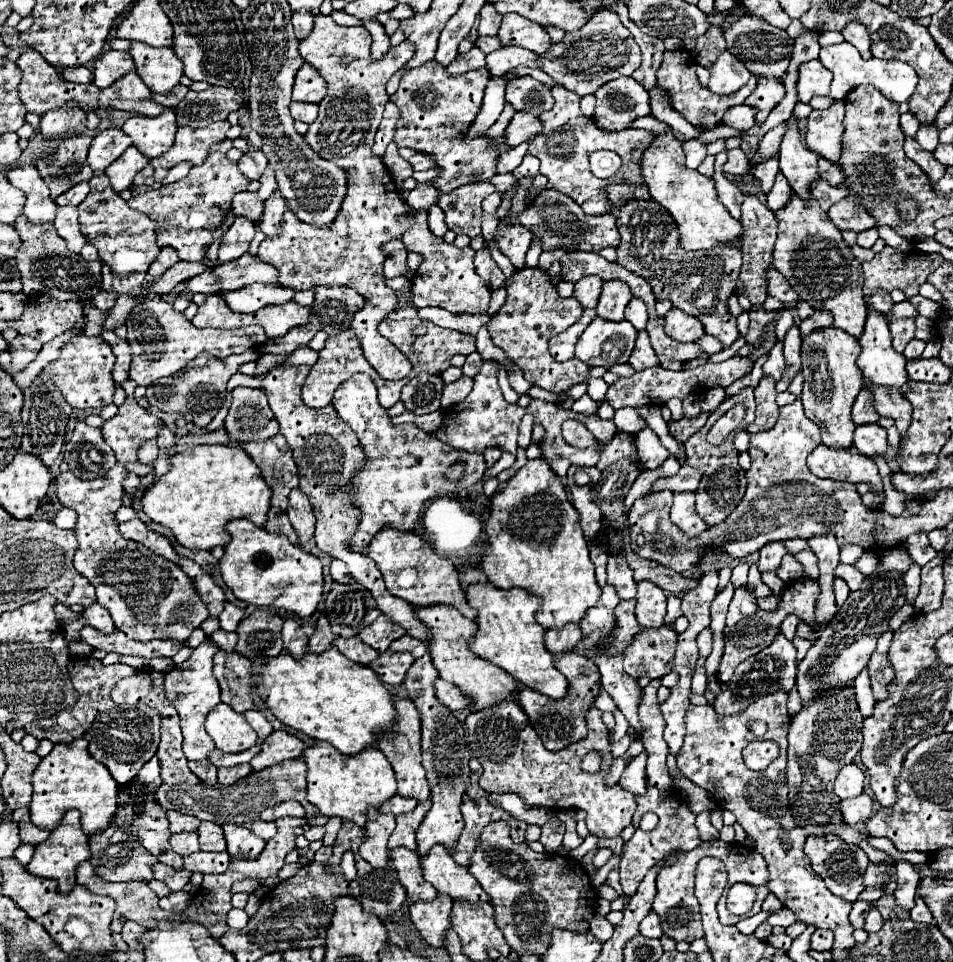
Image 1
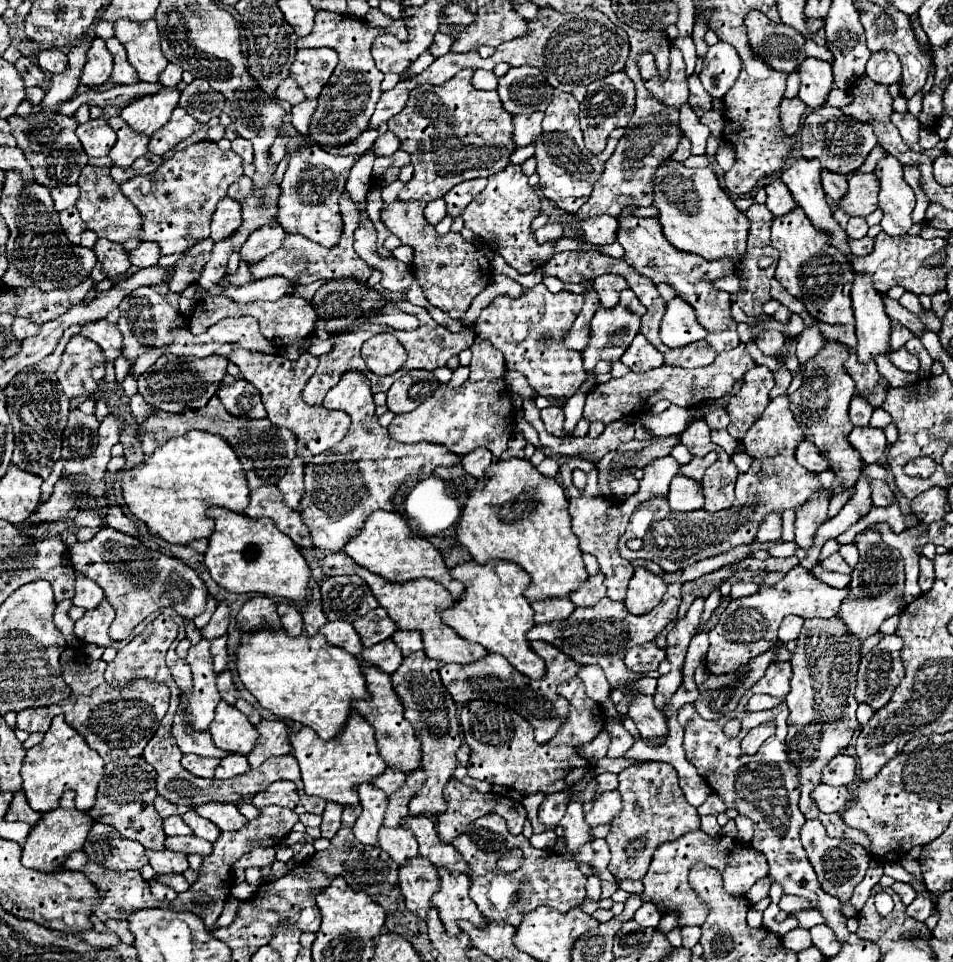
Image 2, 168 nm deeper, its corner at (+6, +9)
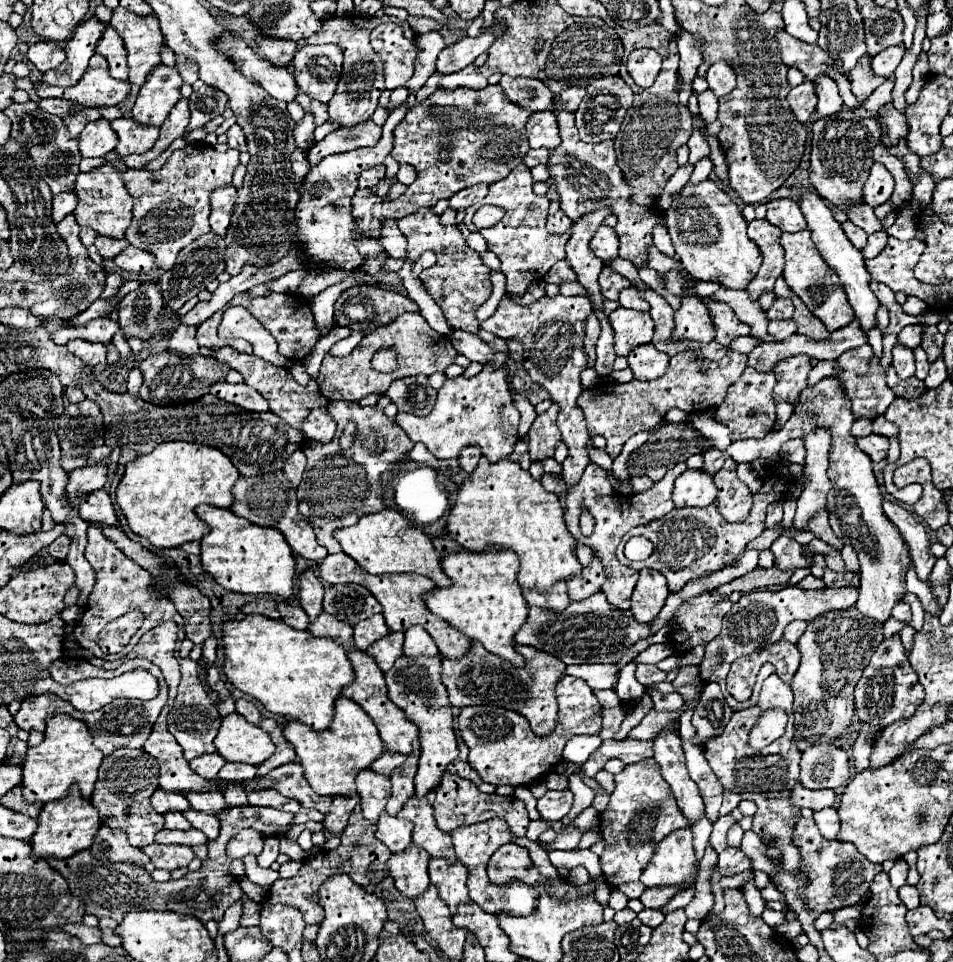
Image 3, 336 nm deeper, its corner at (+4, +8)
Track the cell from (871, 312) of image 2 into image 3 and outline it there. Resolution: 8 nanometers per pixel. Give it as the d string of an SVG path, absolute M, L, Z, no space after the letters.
M814 188L804 190L798 204L800 204L802 214L806 216L806 222L808 222L808 228L812 232L812 240L814 240L818 252L824 256L824 260L830 264L830 268L834 268L836 274L840 276L840 282L842 282L842 286L848 294L848 302L854 308L856 318L860 320L862 332L868 334L876 326L876 312L878 312L880 304L878 304L878 298L874 296L874 292L870 290L870 272L864 266L862 252L850 244L850 240L842 232L842 226L834 220L834 214L832 214L830 206L826 204L826 200L822 200L822 196L816 194Z

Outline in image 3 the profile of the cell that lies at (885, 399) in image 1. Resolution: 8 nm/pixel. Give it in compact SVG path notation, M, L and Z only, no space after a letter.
M864 344L860 348L848 350L842 356L838 356L838 364L842 370L850 370L856 374L866 374L870 370L870 356L874 356L870 344Z

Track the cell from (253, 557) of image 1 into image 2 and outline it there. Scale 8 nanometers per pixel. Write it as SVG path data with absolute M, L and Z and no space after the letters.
M212 507L206 511L206 515L214 519L216 527L208 539L204 563L220 587L232 593L262 593L294 603L306 597L310 579L308 563L272 519L250 519L222 507Z

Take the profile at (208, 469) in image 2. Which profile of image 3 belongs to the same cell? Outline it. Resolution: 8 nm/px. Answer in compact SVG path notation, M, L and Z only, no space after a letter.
M162 442L150 454L126 464L124 478L116 490L116 502L128 518L130 530L158 548L176 548L184 542L202 540L210 528L196 516L196 506L210 504L230 508L232 488L240 472L230 458L216 448L194 442Z

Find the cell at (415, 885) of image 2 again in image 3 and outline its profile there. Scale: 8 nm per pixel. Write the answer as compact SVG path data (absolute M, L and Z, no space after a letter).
M414 844L410 848L406 848L406 852L394 854L388 860L390 876L394 878L396 888L406 898L418 898L430 886L428 862L430 862L430 856Z

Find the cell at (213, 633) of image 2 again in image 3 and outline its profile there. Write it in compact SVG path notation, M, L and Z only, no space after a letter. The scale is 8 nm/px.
M212 634L206 642L204 642L204 660L208 662L208 666L210 664L214 664L214 660L216 660L216 648L218 648L218 640L216 640L216 636Z

